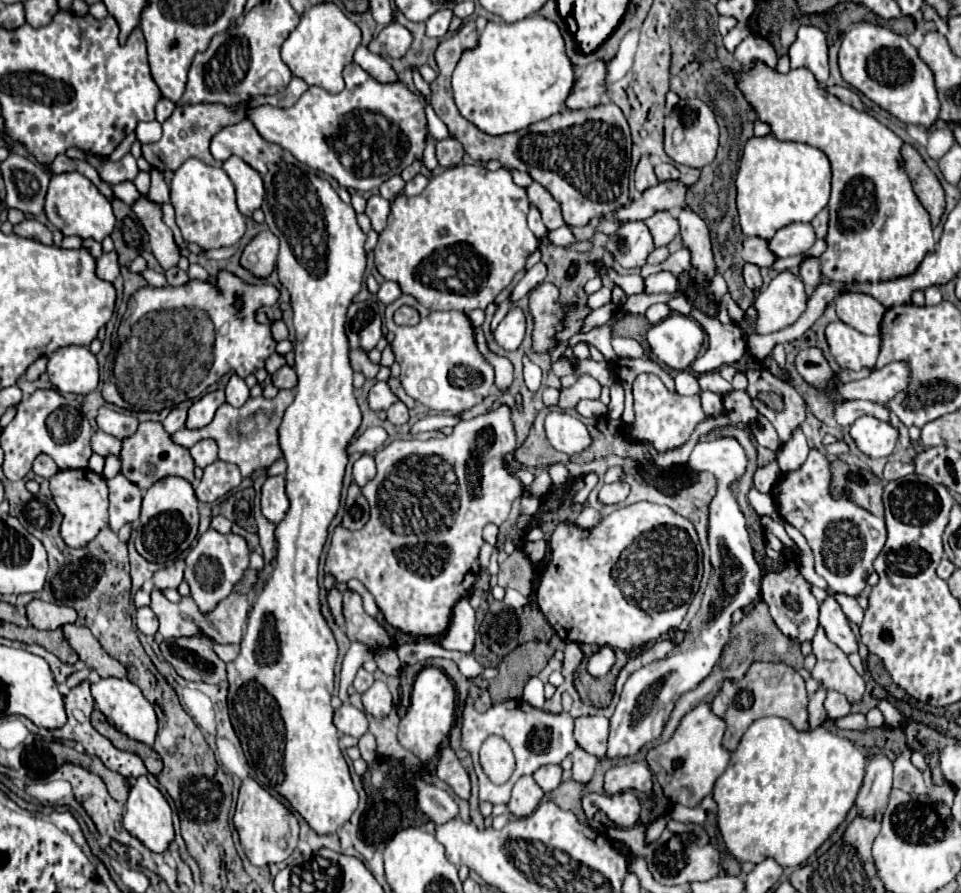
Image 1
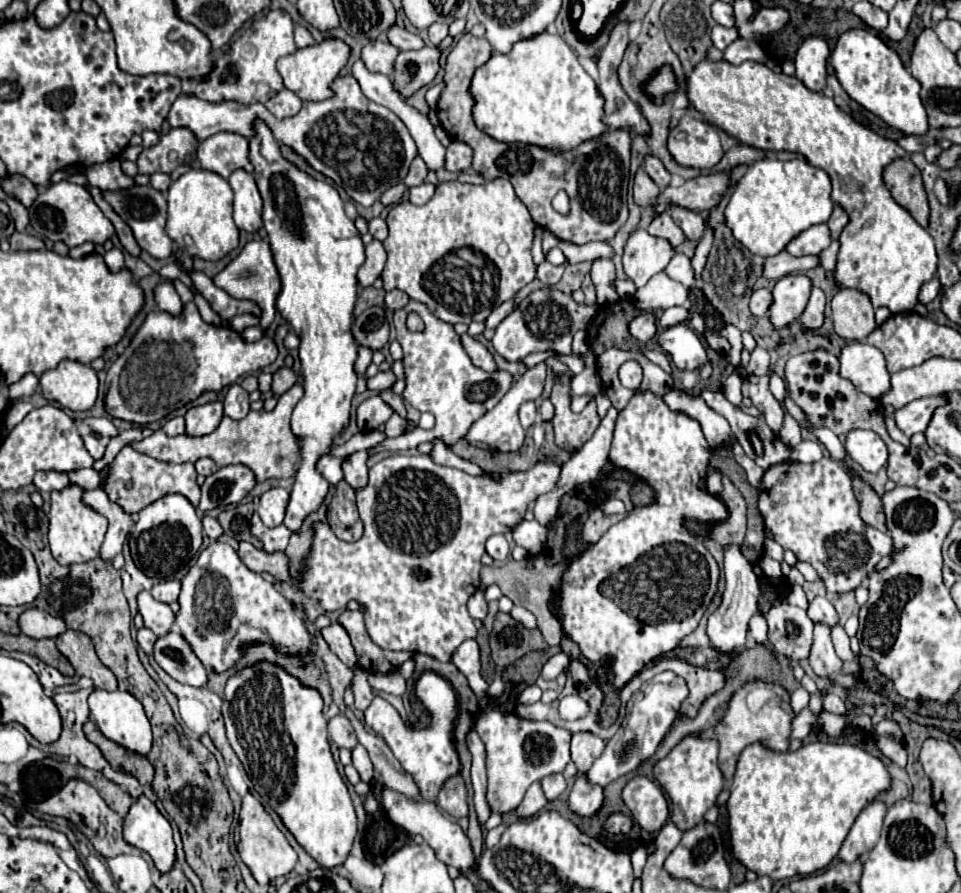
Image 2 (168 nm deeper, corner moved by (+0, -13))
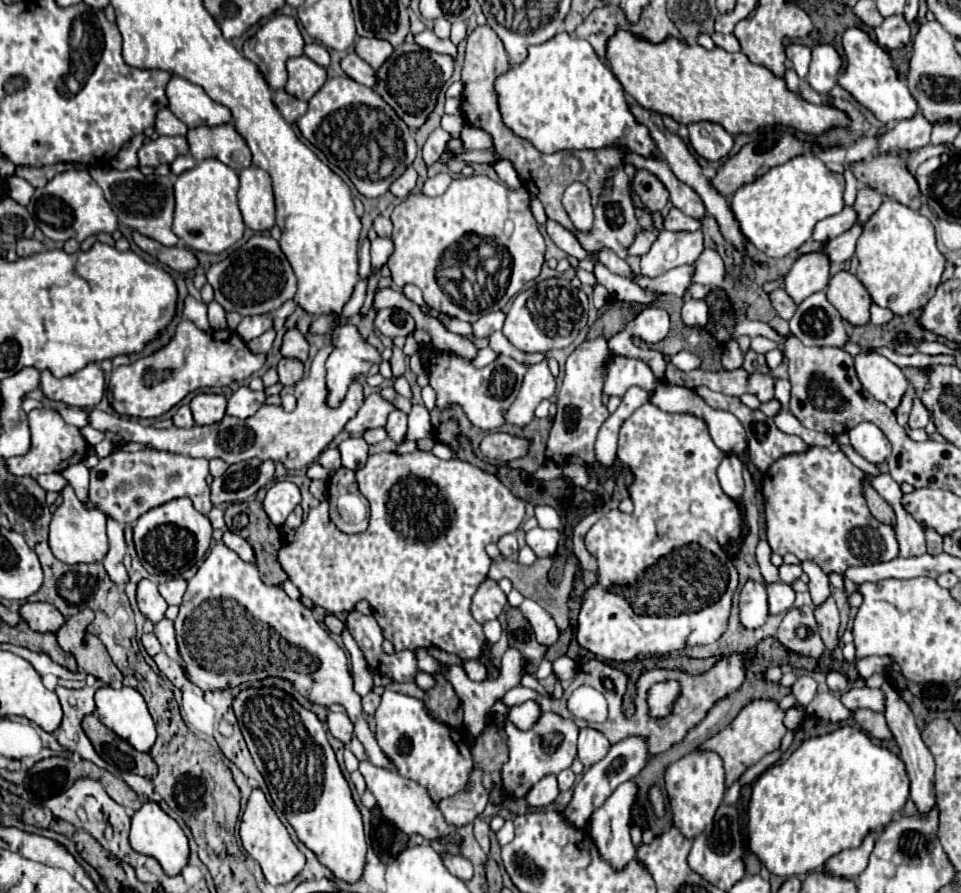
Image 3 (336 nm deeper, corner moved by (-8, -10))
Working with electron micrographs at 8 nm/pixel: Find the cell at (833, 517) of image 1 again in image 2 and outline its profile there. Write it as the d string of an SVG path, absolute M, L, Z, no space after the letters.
M820 459L810 465L786 461L770 467L760 483L758 511L774 541L790 549L800 561L810 563L830 593L854 591L892 549L890 535L860 519L852 479L834 459Z

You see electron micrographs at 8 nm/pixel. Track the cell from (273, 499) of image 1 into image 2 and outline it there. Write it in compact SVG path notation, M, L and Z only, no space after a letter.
M280 487L262 493L256 513L260 515L260 519L266 527L278 527L282 523L288 499L290 499L290 493Z

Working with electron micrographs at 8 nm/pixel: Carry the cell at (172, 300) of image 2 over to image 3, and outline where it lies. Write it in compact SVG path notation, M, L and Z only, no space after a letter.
M188 294L186 300L184 300L184 310L182 310L182 314L184 314L184 318L192 320L194 324L198 324L198 328L202 328L202 330L206 330L206 332L212 330L210 324L208 324L208 318L206 318L206 304L200 302L200 300L194 300L190 294Z

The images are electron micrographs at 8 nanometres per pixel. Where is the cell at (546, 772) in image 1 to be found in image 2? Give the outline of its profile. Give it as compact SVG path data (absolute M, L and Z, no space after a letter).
M558 773L558 775L550 775L550 777L544 777L542 779L542 789L544 789L544 795L546 799L556 799L560 793L564 793L566 789L566 779Z

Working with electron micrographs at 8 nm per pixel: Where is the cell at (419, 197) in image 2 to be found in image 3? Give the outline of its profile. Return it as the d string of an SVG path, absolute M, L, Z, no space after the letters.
M438 174L438 176L434 176L434 178L428 178L428 180L424 182L422 194L426 194L426 196L440 196L440 194L446 192L446 188L450 186L450 182L452 182L450 174Z

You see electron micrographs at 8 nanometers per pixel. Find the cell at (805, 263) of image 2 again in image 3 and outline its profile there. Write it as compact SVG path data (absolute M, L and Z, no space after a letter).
M854 224L848 232L844 232L842 236L828 240L828 242L816 242L816 240L808 240L806 244L802 244L802 248L798 248L798 256L802 256L802 252L826 252L826 256L830 256L830 262L848 262L854 256L854 246L856 240L862 232L860 224Z

